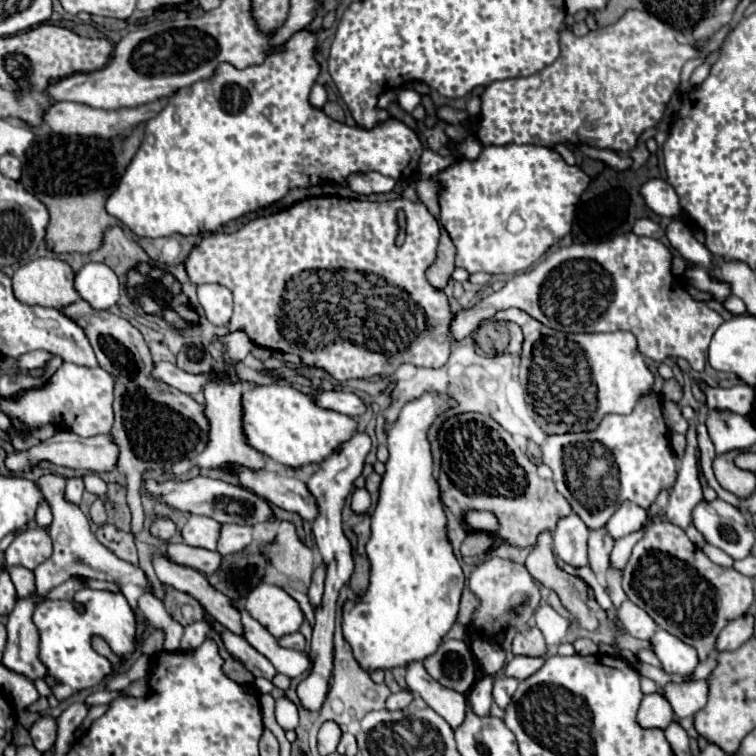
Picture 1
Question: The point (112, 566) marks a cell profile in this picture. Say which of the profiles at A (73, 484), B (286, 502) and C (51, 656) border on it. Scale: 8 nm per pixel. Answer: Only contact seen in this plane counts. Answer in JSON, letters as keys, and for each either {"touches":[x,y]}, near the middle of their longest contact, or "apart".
{"A":{"touches":[65,498]},"B":"apart","C":{"touches":[127,601]}}

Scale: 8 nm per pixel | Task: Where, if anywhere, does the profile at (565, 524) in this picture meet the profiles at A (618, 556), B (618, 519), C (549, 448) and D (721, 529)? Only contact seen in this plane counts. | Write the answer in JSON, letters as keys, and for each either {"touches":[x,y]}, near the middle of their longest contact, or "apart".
{"A":"apart","B":"apart","C":{"touches":[582,520]},"D":"apart"}

